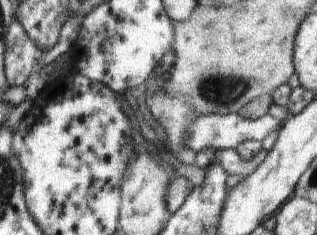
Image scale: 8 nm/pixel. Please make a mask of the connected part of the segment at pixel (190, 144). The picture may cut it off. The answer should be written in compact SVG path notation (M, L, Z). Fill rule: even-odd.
M239 113L202 115L195 118L195 120L191 120L189 130L187 130L184 138L185 146L195 153L199 153L200 150L205 150L205 148L213 148L215 151L237 149L239 144L246 141L263 141L271 132L281 130L281 126L285 124L285 121L277 120L271 114L255 120L241 117Z

